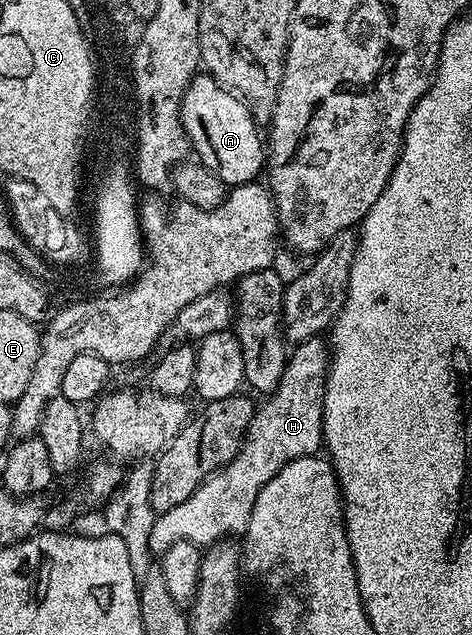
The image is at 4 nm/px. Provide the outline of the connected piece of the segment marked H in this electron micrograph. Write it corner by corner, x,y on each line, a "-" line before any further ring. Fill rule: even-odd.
323,338
307,339
305,343
297,343
291,348
288,364
278,383
278,389
267,396
256,409
256,415
250,421
248,432
244,434
244,444
240,452
222,468
222,473
213,473
200,484
182,505
174,505
174,509
159,512
153,521
150,531
149,549
152,553
163,553
178,541
185,539
204,549
209,545
239,536
248,528
250,513
254,509
254,501
258,501
258,493
262,493
262,485
278,473
290,461
298,457
312,457
321,450
324,441
324,390
328,380
330,351

